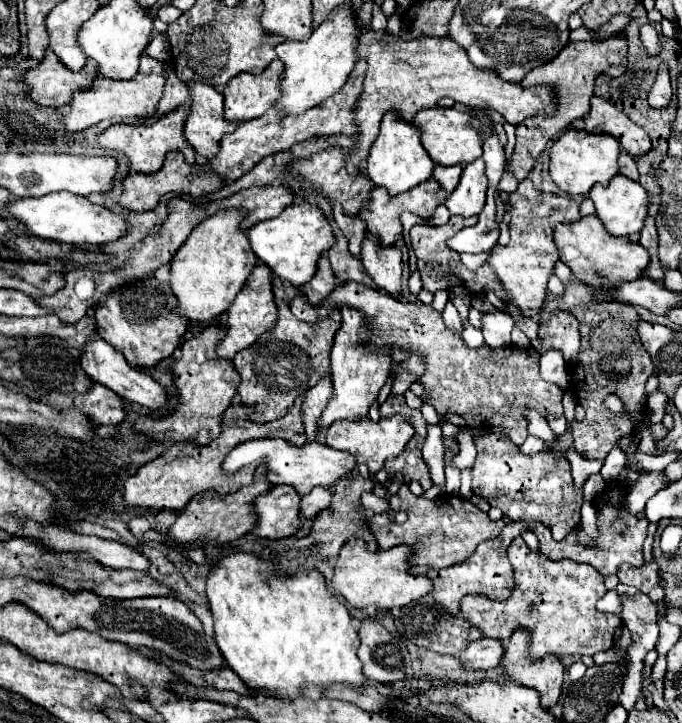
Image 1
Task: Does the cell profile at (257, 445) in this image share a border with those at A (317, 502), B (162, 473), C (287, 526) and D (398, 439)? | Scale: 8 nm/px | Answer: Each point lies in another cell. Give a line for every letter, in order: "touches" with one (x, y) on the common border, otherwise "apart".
A: touches (316, 487)
B: touches (249, 440)
C: touches (290, 486)
D: touches (340, 450)

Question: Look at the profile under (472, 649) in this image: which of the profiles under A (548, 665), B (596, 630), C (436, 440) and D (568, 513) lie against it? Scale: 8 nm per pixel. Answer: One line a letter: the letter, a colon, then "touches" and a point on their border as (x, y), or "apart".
A: touches (503, 653)
B: touches (493, 638)
C: apart
D: apart

